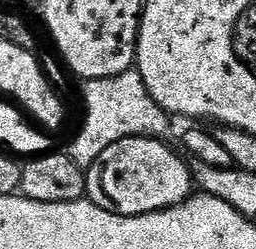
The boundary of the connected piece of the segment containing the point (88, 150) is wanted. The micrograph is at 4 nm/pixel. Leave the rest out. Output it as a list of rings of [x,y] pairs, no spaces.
[[[130,69],[106,79],[90,79],[84,87],[85,124],[82,125],[77,140],[67,148],[69,158],[74,159],[83,169],[92,168],[104,151],[127,137],[148,135],[150,139],[162,141],[170,138],[168,135],[173,131],[174,120],[168,111],[155,102],[136,70]]]

